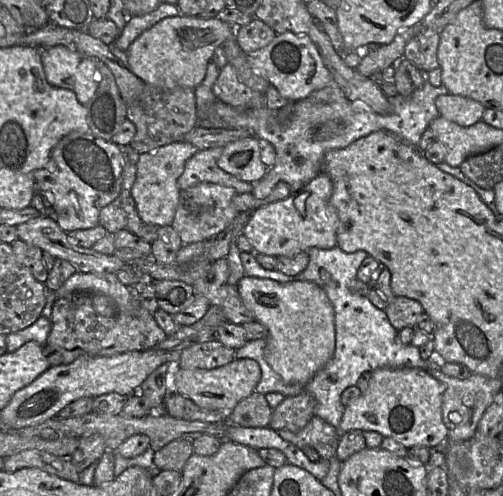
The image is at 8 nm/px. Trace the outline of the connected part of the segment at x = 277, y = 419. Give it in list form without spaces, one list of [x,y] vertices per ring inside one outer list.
[[[305,389],[295,396],[285,397],[273,409],[269,427],[275,431],[280,429],[300,431],[315,416],[315,407],[315,398]]]

